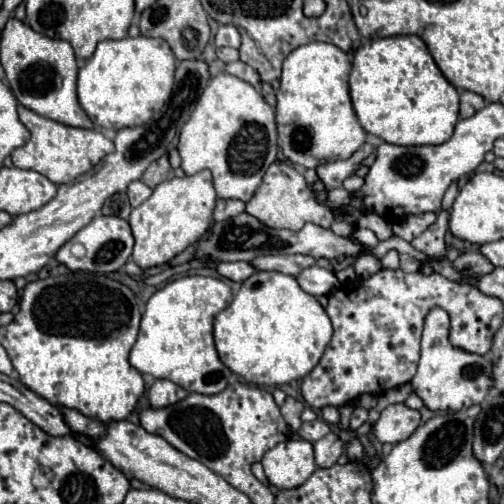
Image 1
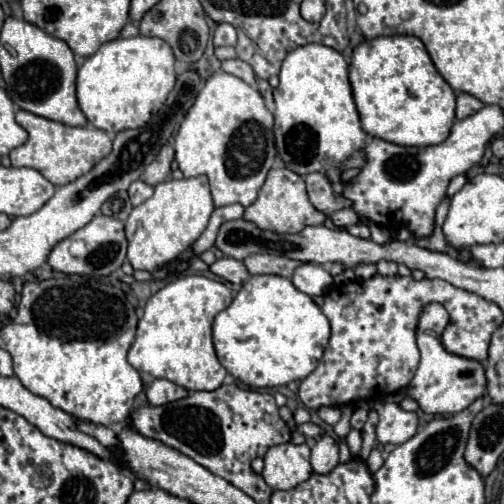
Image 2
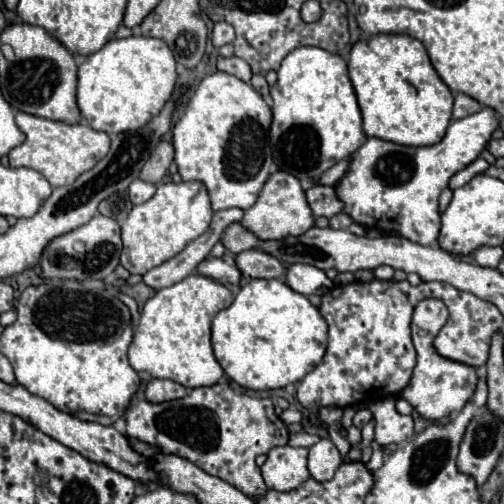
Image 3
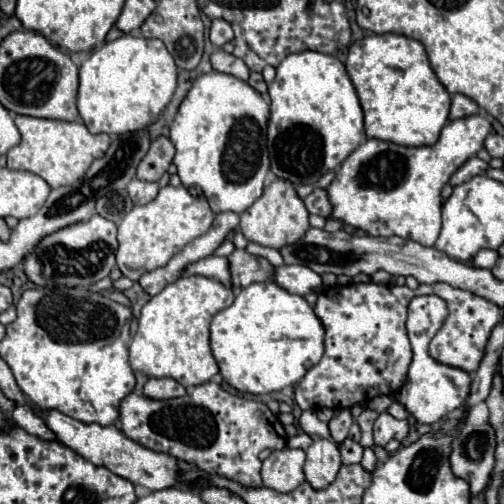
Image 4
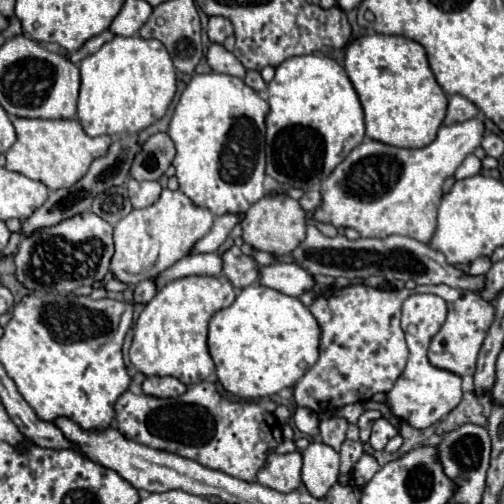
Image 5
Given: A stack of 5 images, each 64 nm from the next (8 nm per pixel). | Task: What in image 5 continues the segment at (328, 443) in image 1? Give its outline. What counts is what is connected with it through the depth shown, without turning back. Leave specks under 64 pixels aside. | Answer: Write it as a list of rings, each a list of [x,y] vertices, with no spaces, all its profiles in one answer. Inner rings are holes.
[[[312,442],[304,450],[302,458],[304,458],[302,466],[304,486],[314,498],[324,498],[326,492],[338,482],[338,468],[340,468],[338,454],[322,442]]]

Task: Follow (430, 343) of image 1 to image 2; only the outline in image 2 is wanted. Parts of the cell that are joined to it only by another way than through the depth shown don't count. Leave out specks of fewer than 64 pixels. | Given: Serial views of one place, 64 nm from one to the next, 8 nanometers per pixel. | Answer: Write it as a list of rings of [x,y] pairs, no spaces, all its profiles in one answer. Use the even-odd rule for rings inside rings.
[[[438,302],[424,306],[424,310],[418,316],[416,342],[418,342],[418,350],[420,350],[420,364],[418,364],[418,370],[412,378],[412,382],[406,386],[406,394],[410,398],[414,398],[426,414],[456,414],[456,412],[468,408],[468,404],[472,404],[476,398],[480,398],[486,390],[484,368],[480,362],[454,356],[442,348],[440,336],[442,336],[446,324],[448,324],[448,312]]]

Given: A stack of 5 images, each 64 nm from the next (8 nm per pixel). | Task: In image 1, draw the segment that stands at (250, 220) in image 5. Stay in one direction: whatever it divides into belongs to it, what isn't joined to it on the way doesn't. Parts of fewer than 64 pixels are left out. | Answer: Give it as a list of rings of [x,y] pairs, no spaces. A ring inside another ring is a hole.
[[[272,164],[268,172],[264,174],[264,180],[250,202],[246,202],[246,212],[254,218],[258,218],[264,226],[276,228],[276,230],[300,230],[304,224],[312,222],[322,228],[330,228],[332,224],[332,210],[324,204],[318,204],[312,196],[312,192],[306,186],[304,176],[294,170],[288,164]]]

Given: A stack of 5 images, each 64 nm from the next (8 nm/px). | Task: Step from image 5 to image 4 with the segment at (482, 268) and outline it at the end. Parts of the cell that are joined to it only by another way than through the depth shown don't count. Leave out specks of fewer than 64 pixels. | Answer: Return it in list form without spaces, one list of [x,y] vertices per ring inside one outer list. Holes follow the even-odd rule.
[[[480,250],[476,254],[476,258],[472,260],[472,266],[474,268],[486,268],[486,270],[490,270],[496,264],[496,260],[498,260],[498,252],[496,250]]]

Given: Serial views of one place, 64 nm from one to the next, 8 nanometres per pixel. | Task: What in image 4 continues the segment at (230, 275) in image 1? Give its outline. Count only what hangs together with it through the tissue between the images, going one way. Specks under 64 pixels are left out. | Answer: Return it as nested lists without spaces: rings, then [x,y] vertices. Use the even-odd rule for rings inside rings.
[[[206,256],[200,258],[184,268],[184,274],[198,274],[198,276],[208,276],[214,278],[226,286],[230,286],[230,272],[228,272],[228,260],[220,256]]]

